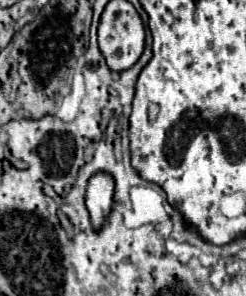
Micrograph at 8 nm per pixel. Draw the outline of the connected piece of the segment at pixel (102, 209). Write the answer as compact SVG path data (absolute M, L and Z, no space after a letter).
M98 173L88 181L86 207L90 211L94 229L102 227L108 211L112 209L112 205L114 205L112 195L114 195L114 181L108 173Z

